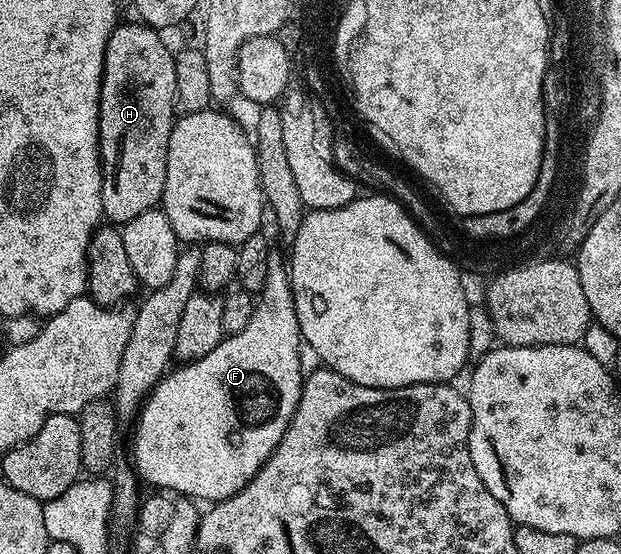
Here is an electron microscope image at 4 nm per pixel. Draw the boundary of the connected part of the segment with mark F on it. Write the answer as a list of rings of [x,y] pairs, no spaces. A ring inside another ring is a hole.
[[[276,249],[269,253],[266,277],[246,329],[225,337],[217,347],[210,349],[210,353],[206,353],[206,357],[185,362],[177,371],[169,370],[145,399],[134,421],[136,433],[132,453],[139,478],[153,483],[156,486],[153,488],[177,491],[177,496],[191,497],[196,501],[229,499],[255,477],[282,441],[298,409],[306,367],[300,364],[302,340],[298,313],[292,300],[290,267],[285,256],[283,259]]]

